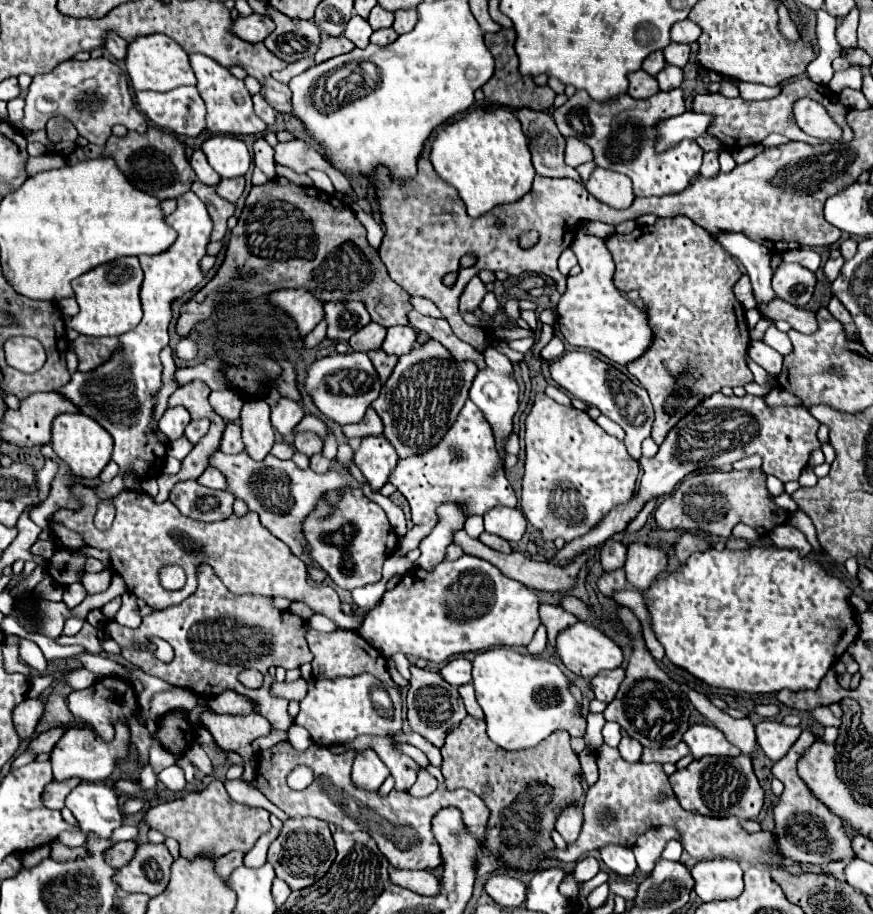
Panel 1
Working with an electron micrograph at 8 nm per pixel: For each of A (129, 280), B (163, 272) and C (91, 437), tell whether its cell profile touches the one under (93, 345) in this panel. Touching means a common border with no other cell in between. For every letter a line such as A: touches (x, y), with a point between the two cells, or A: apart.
A: touches (97, 336)
B: touches (104, 362)
C: apart

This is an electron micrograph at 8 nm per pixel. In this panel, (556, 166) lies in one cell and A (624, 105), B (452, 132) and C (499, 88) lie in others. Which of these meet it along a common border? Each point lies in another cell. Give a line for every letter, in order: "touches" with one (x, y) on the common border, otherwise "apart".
A: touches (556, 126)
B: touches (530, 154)
C: touches (533, 109)

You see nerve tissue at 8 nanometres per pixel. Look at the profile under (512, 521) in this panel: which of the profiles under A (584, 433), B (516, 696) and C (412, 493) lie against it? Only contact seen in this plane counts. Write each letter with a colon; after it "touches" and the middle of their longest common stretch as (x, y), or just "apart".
A: touches (524, 515)
B: apart
C: touches (502, 505)

